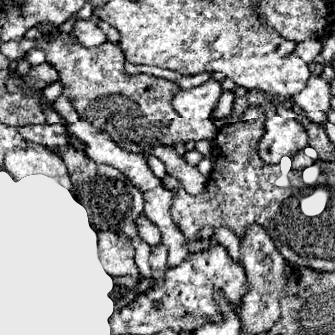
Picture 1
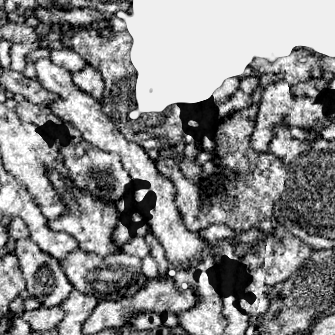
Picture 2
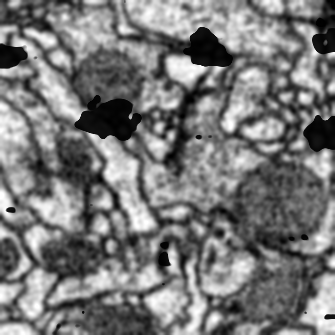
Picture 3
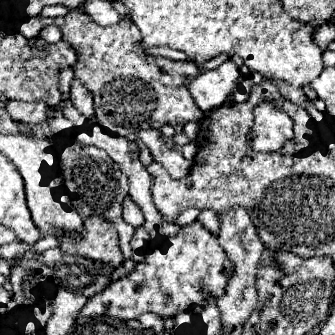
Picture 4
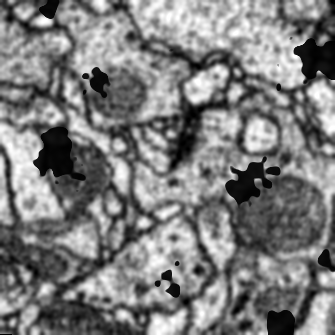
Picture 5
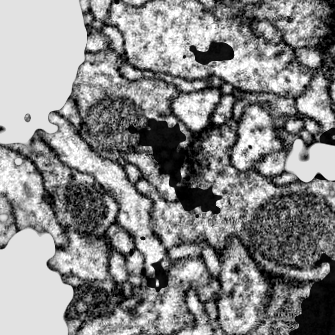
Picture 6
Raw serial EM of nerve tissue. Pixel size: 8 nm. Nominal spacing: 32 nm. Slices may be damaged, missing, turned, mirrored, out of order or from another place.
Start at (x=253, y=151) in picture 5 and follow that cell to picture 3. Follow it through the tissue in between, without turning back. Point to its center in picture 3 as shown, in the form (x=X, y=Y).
(x=250, y=85)

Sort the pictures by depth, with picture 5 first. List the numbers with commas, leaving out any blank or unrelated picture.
5, 4, 1, 6, 3, 2

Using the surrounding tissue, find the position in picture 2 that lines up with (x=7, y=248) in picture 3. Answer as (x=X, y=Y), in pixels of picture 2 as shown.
(x=44, y=274)

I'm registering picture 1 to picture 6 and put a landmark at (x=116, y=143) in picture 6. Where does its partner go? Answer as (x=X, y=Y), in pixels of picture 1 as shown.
(x=140, y=137)

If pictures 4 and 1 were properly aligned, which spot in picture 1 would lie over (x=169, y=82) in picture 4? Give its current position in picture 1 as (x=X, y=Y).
(x=155, y=99)

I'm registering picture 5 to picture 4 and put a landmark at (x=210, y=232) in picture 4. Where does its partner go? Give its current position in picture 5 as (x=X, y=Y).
(x=189, y=230)

